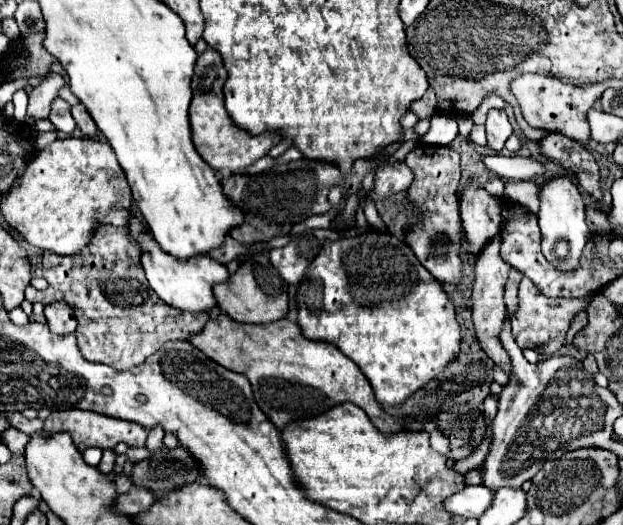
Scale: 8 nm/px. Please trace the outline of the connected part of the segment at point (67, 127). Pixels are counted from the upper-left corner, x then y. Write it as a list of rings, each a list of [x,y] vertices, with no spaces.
[[[60,97],[52,103],[52,111],[50,111],[50,117],[48,119],[62,133],[68,133],[70,135],[76,129],[76,121],[70,115],[70,105],[64,99],[60,99]]]

